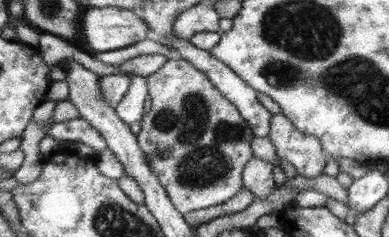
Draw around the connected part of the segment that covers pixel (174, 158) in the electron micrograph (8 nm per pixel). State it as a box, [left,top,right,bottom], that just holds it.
[138,58,254,215]

